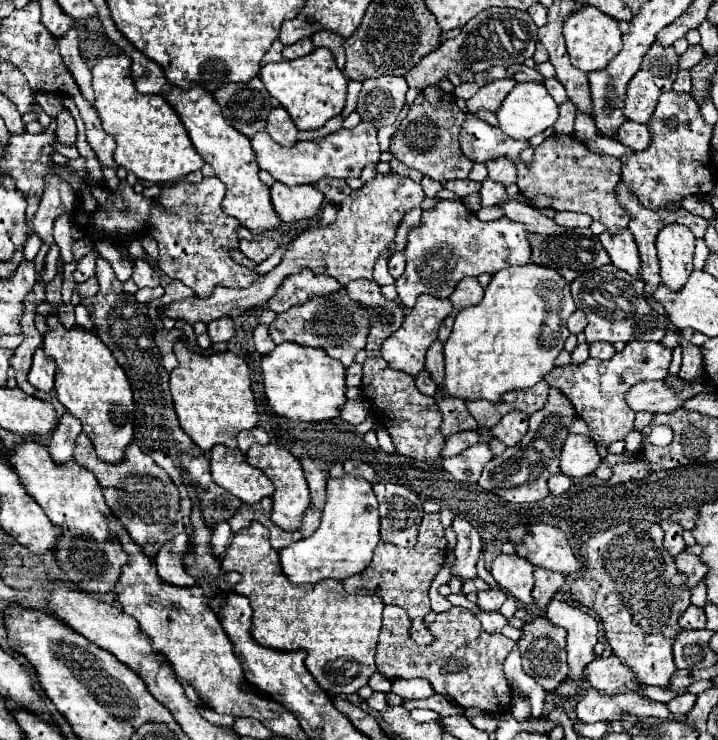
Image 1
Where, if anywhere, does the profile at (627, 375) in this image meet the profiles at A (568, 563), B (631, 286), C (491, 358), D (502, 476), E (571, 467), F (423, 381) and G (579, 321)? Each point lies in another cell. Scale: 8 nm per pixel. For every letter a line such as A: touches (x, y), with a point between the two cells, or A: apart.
A: apart
B: touches (643, 341)
C: touches (547, 373)
D: touches (567, 398)
E: touches (592, 439)
F: apart
G: apart

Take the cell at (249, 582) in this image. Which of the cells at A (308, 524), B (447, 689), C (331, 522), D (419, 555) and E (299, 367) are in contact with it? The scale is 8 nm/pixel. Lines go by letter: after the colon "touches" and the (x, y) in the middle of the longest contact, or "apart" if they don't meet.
A: apart
B: touches (378, 638)
C: touches (304, 582)
D: touches (363, 590)
E: apart

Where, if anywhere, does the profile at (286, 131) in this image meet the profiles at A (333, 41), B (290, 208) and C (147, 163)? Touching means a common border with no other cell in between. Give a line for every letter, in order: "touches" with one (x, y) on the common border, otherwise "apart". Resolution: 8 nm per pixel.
A: apart
B: apart
C: apart

